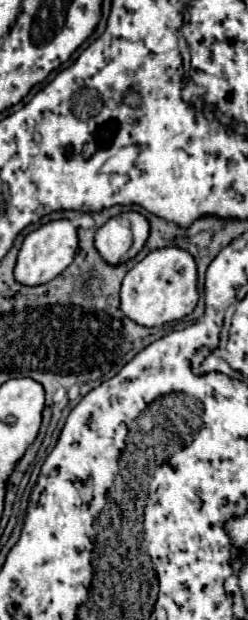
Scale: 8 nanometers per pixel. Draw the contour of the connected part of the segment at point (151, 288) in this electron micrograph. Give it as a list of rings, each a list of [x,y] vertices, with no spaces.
[[[163,247],[151,251],[125,275],[121,285],[121,311],[145,327],[157,327],[183,319],[195,311],[197,301],[197,265],[193,255],[179,247]]]

